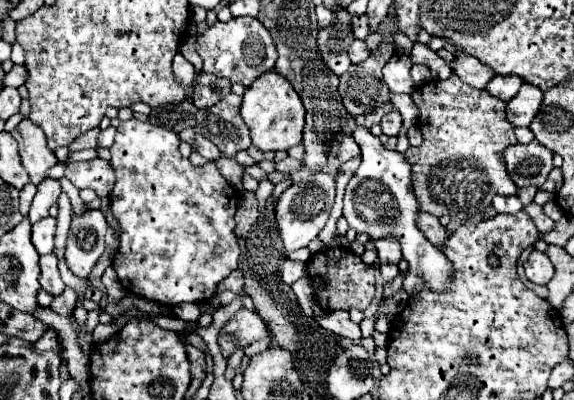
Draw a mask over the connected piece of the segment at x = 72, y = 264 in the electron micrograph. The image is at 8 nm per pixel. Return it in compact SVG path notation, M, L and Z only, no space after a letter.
M92 209L84 215L72 217L66 245L66 263L76 277L86 279L98 257L104 253L106 229L108 225L102 211Z

